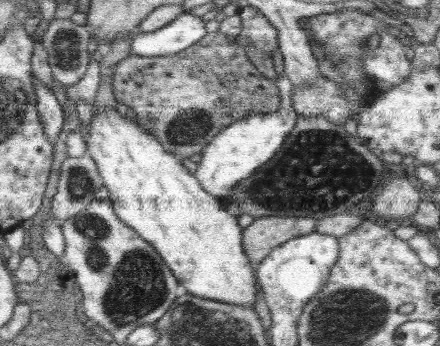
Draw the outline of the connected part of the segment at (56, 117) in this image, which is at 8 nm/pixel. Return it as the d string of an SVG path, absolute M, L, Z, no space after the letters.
M33 73L31 83L34 93L36 93L36 108L40 122L44 126L44 134L52 142L52 145L55 145L63 124L63 111L60 103L58 103L53 91Z

